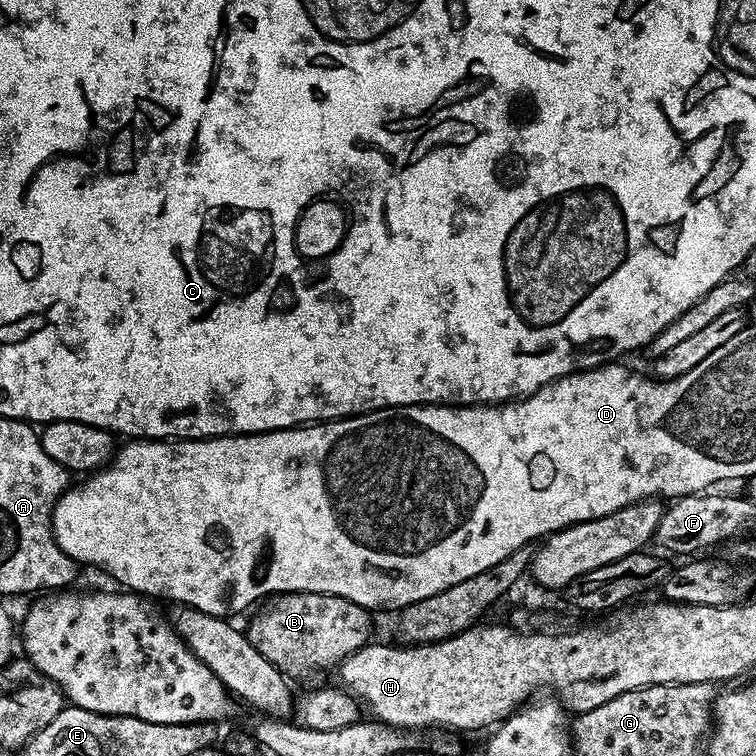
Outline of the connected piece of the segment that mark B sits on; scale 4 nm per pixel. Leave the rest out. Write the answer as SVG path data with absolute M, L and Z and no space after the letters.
M286 592L271 597L264 606L264 612L246 627L248 641L266 662L274 662L278 671L293 681L339 669L347 656L373 639L369 609L334 594Z

